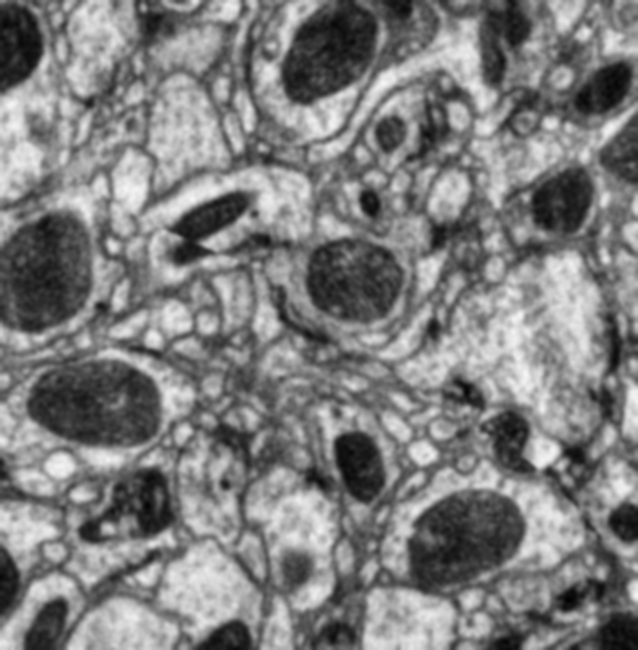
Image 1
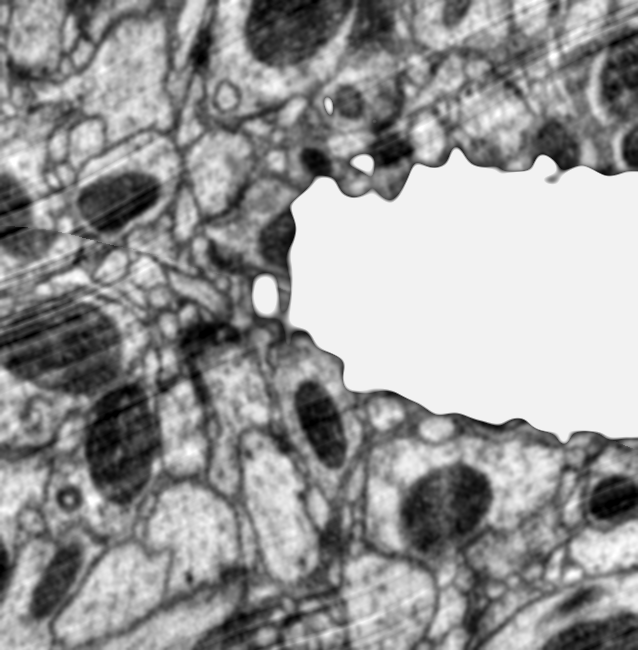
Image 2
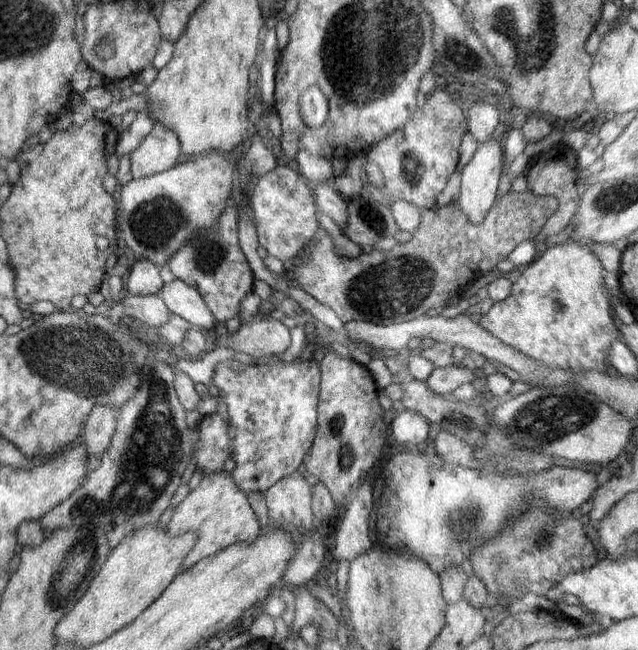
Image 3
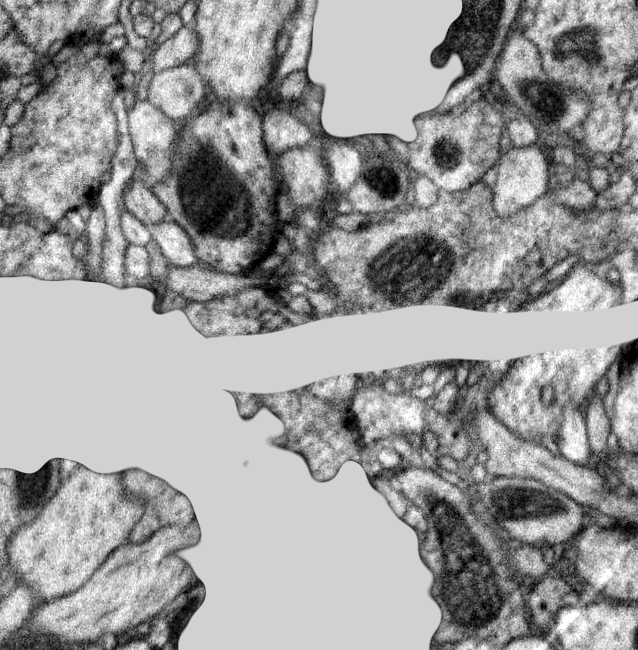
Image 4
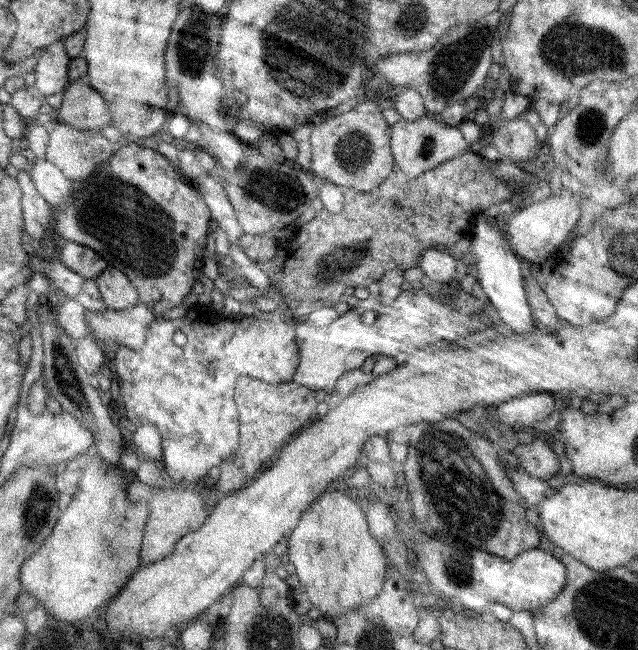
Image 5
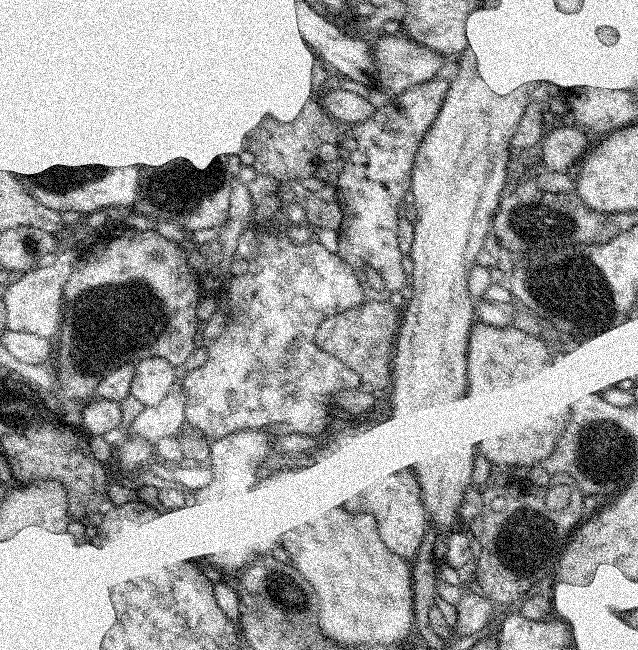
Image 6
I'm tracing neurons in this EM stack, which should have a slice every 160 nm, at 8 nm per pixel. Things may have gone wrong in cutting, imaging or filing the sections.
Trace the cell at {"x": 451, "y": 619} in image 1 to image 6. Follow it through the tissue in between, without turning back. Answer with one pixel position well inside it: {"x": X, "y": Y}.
{"x": 513, "y": 377}

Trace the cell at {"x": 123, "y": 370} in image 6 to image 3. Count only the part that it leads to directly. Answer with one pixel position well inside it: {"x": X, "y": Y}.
{"x": 144, "y": 278}

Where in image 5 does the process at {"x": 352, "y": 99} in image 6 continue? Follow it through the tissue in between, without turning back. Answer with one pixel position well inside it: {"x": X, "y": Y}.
{"x": 438, "y": 267}

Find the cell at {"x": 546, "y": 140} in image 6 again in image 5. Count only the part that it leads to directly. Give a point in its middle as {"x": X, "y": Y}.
{"x": 538, "y": 461}

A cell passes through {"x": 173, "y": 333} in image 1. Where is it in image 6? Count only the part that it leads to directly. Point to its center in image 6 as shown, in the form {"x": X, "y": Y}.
{"x": 152, "y": 382}

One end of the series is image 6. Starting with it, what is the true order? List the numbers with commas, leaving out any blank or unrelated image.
6, 5, 4, 3, 2, 1

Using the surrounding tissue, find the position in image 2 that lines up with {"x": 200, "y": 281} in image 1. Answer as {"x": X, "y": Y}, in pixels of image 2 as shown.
{"x": 138, "y": 236}

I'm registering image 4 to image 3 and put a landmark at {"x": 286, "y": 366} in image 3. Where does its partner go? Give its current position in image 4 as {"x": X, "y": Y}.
{"x": 264, "y": 324}

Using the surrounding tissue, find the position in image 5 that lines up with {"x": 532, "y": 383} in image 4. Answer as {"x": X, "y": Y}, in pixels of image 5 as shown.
{"x": 483, "y": 296}

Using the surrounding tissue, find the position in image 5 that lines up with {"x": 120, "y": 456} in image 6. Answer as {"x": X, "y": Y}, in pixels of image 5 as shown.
{"x": 33, "y": 303}

